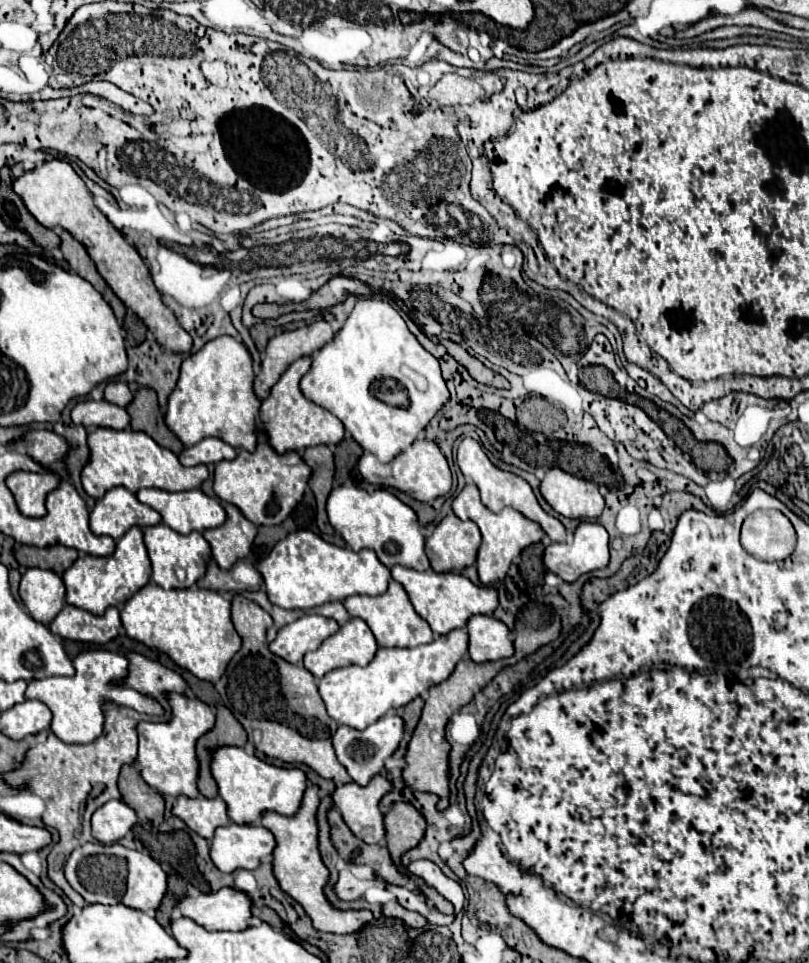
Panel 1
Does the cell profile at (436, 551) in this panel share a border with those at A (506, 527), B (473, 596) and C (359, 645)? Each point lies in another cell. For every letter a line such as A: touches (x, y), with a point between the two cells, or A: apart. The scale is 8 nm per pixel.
A: touches (479, 532)
B: touches (444, 571)
C: apart

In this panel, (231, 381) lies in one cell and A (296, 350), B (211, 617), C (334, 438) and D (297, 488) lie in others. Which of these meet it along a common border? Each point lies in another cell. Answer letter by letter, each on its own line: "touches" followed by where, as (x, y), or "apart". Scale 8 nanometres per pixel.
A: touches (253, 389)
B: apart
C: touches (259, 409)
D: touches (255, 442)

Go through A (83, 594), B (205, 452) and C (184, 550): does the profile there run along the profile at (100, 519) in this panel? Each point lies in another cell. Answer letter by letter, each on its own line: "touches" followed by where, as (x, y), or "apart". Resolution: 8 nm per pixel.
A: touches (129, 529)
B: apart
C: touches (152, 526)

